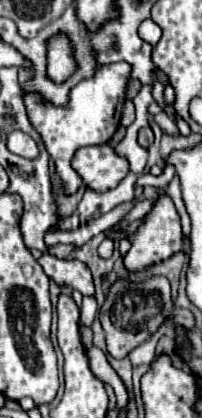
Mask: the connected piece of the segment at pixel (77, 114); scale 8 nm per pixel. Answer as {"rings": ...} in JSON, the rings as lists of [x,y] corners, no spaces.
{"rings":[[[126,62],[104,66],[96,72],[94,78],[82,80],[78,86],[74,86],[70,90],[70,102],[66,108],[42,104],[42,102],[38,102],[36,96],[24,96],[28,118],[30,118],[32,126],[40,132],[44,146],[56,164],[56,174],[60,176],[64,192],[68,192],[68,194],[76,192],[82,184],[80,176],[76,176],[74,170],[70,168],[70,160],[72,160],[74,152],[82,146],[106,144],[112,138],[112,134],[116,132],[116,128],[120,124],[122,104],[126,100],[124,92],[126,92],[128,78],[130,78],[130,70],[128,70]]]}

